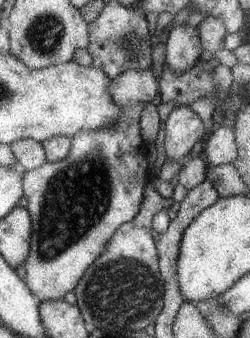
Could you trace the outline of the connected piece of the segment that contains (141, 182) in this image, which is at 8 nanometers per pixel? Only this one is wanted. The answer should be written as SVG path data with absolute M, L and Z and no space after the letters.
M151 68L127 69L114 79L109 79L106 91L118 108L116 121L100 129L77 131L70 139L67 156L60 161L46 161L23 173L22 194L27 199L30 214L30 247L24 260L25 284L42 303L61 299L75 288L83 271L103 252L115 229L131 220L137 213L143 198L143 187L149 180L147 167L147 144L139 135L139 114L147 102L158 94L158 82L151 75Z

